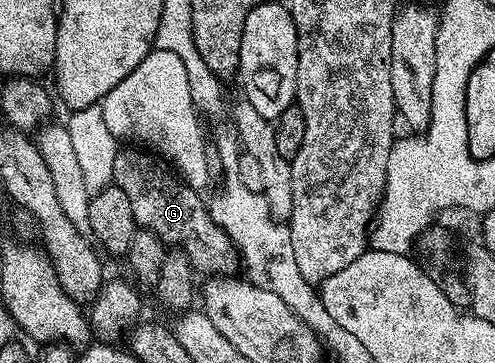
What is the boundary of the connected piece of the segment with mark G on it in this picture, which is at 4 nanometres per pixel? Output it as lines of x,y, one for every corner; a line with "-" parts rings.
124,148
119,151
114,160
113,183
122,192
126,192
130,200
130,212
134,216
137,227
156,234
165,244
178,244
179,249
184,250
192,269
197,275
202,276
232,276
237,273
238,249
232,242
231,236
216,222
215,217
204,207
201,195
183,181
177,180
171,173
163,170
163,165
155,166
152,163
153,155
140,148

